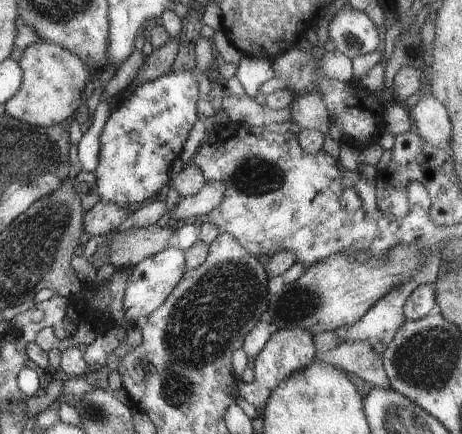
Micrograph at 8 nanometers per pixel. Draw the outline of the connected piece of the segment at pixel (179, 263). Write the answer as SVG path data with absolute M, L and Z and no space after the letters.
M166 247L162 252L147 256L132 267L128 276L122 308L126 312L126 320L131 323L141 323L151 312L154 312L164 301L170 292L174 290L182 275L185 274L185 251Z

